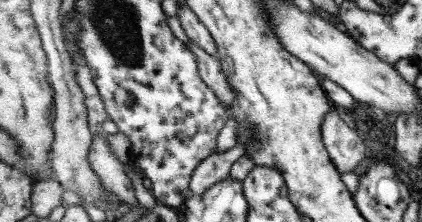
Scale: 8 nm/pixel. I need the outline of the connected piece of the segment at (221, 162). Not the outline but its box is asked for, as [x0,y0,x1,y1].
[192,145,245,195]

